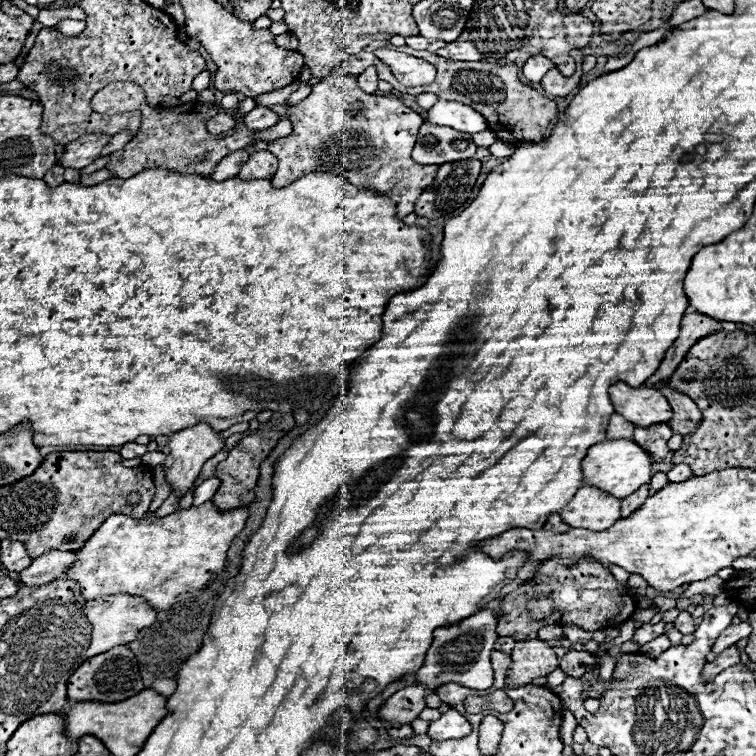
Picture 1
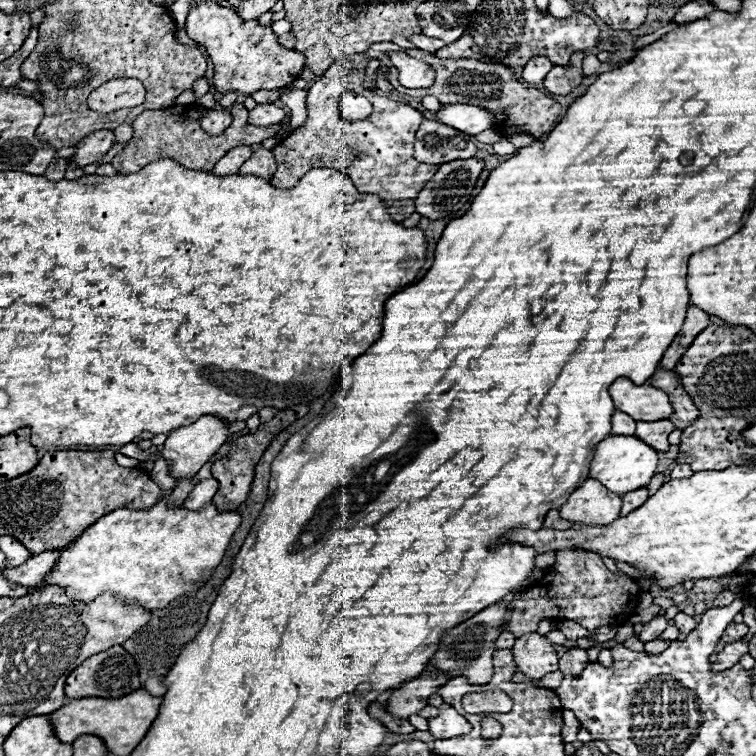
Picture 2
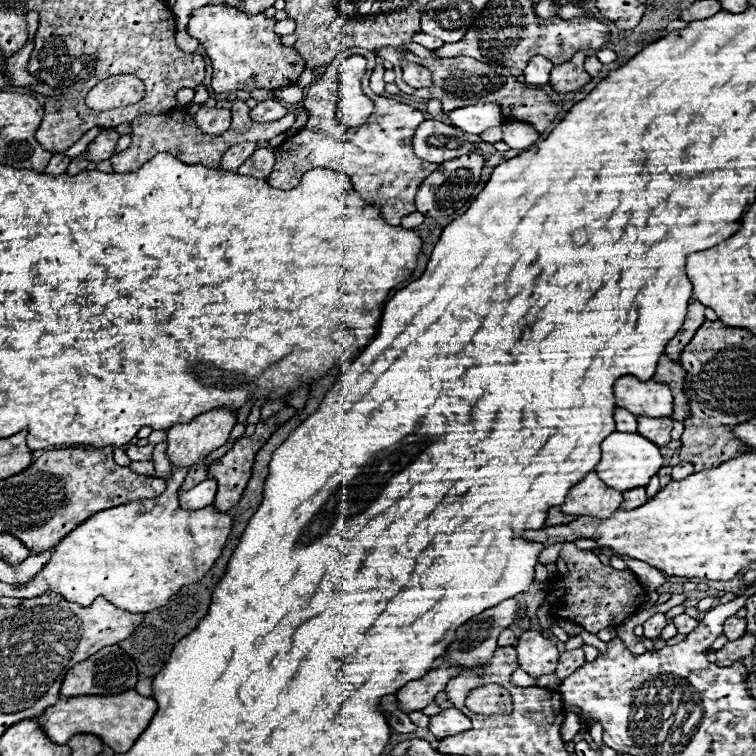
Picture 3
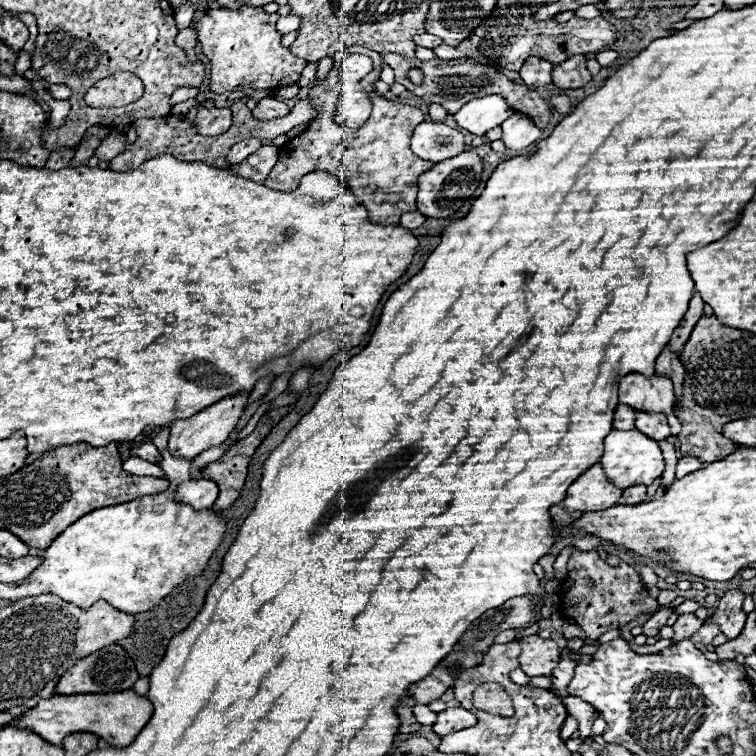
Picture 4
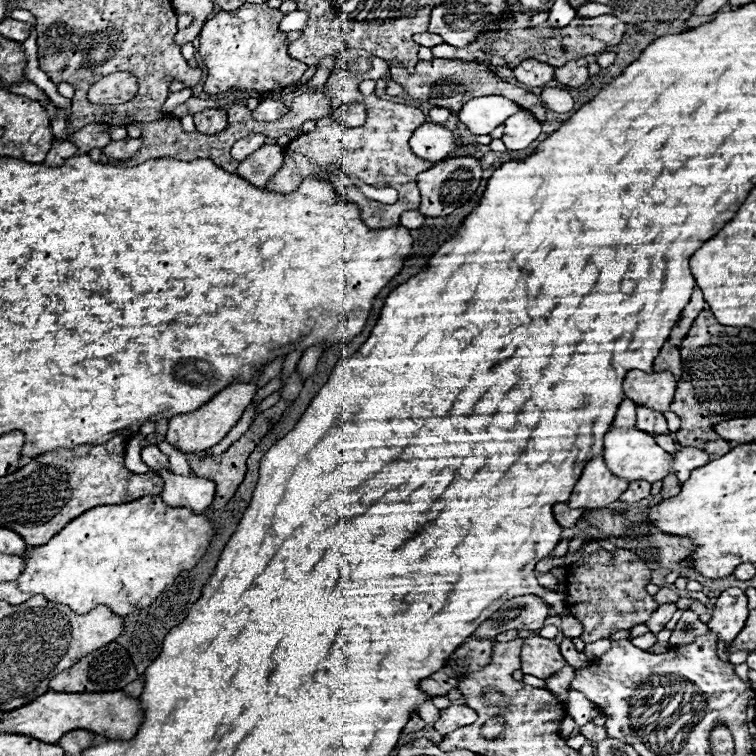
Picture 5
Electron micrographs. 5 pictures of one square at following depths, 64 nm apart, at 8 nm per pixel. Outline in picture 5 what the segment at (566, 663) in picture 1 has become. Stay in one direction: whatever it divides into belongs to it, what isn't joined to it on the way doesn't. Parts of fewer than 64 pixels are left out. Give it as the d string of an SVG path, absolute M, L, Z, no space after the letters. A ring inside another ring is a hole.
M564 666L556 676L552 676L552 678L548 678L546 682L548 682L548 690L552 692L552 694L556 694L558 698L564 698L566 696L566 692L568 692L568 686L570 686L570 680L574 678L574 668L572 666Z

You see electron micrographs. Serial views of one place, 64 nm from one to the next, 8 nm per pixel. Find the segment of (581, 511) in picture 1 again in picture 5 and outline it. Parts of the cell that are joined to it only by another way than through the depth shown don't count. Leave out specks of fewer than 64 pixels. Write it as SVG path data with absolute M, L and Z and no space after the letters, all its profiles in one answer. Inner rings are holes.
M602 456L592 458L592 462L586 464L580 480L576 482L568 506L572 508L606 508L608 504L616 502L620 494L626 490L628 482L616 478L612 472L608 472Z

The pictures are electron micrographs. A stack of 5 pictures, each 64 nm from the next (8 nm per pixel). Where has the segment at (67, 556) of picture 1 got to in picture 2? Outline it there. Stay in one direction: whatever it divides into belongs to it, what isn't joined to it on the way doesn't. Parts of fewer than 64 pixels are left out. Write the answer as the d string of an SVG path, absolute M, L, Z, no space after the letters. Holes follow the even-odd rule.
M50 550L32 556L24 566L18 566L16 570L2 570L4 578L10 578L10 582L16 582L20 586L38 586L58 564L60 550Z

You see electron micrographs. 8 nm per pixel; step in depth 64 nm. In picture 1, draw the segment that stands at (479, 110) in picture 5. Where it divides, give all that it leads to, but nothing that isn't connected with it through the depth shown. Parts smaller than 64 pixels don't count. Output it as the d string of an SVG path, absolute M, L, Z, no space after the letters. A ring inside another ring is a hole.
M438 100L432 108L426 110L426 122L434 124L434 126L450 126L454 130L460 132L468 132L468 134L476 134L486 130L486 122L480 114L476 114L476 110L472 110L470 106L464 106L462 102L456 100Z

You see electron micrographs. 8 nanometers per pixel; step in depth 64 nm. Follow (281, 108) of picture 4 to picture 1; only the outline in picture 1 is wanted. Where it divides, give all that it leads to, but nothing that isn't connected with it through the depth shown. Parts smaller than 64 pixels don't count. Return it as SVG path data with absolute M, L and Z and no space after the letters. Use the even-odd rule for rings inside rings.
M256 106L252 112L248 112L244 116L244 124L250 130L266 130L266 128L272 128L278 120L280 120L278 114L274 114L270 108L262 108L262 106Z

